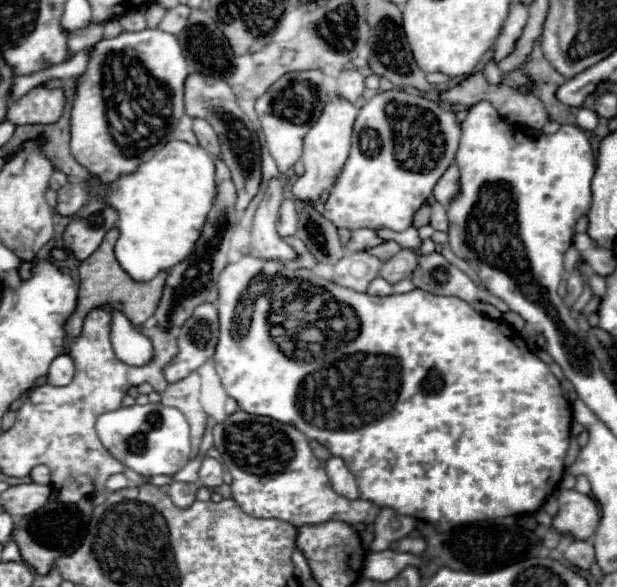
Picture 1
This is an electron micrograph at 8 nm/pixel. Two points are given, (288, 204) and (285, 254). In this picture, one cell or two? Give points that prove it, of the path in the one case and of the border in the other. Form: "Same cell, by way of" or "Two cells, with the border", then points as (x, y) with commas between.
Two cells, with the border (284, 238), (282, 238), (279, 235), (279, 233), (277, 233), (276, 222), (278, 221), (278, 212), (281, 203), (288, 196)

